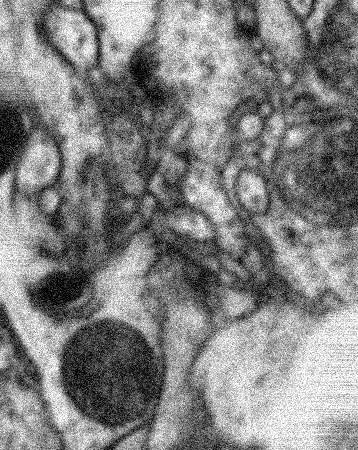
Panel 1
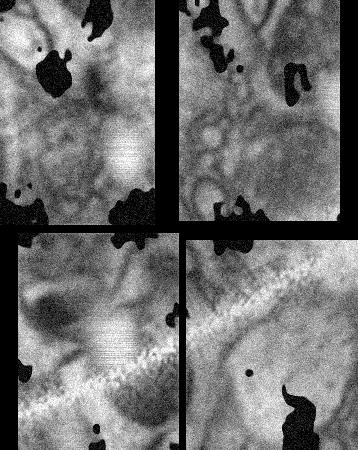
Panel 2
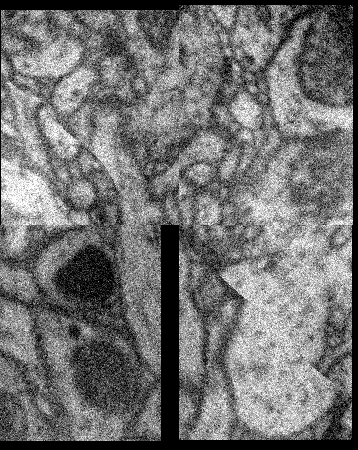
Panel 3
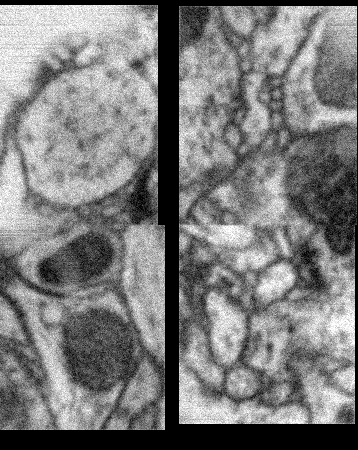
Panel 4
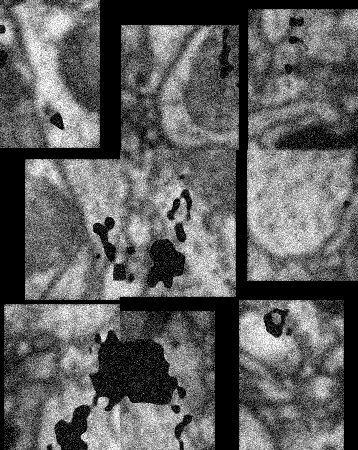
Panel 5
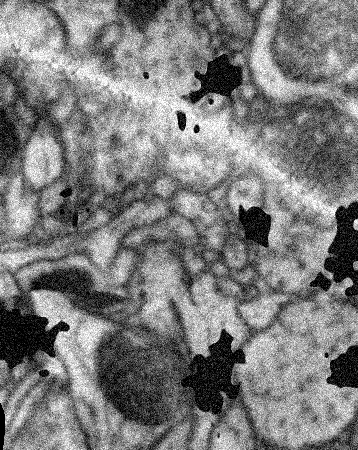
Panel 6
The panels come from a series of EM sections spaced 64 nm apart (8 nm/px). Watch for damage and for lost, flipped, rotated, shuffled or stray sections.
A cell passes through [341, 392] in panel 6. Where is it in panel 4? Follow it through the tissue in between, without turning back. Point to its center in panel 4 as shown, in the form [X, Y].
[85, 137]

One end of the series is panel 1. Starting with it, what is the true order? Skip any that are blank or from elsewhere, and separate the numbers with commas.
1, 2, 6, 5, 4, 3

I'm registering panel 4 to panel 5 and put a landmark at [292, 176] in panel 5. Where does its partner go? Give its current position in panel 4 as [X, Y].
[82, 135]

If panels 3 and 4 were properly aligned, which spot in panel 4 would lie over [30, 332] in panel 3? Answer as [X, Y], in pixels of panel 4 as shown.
[27, 320]

